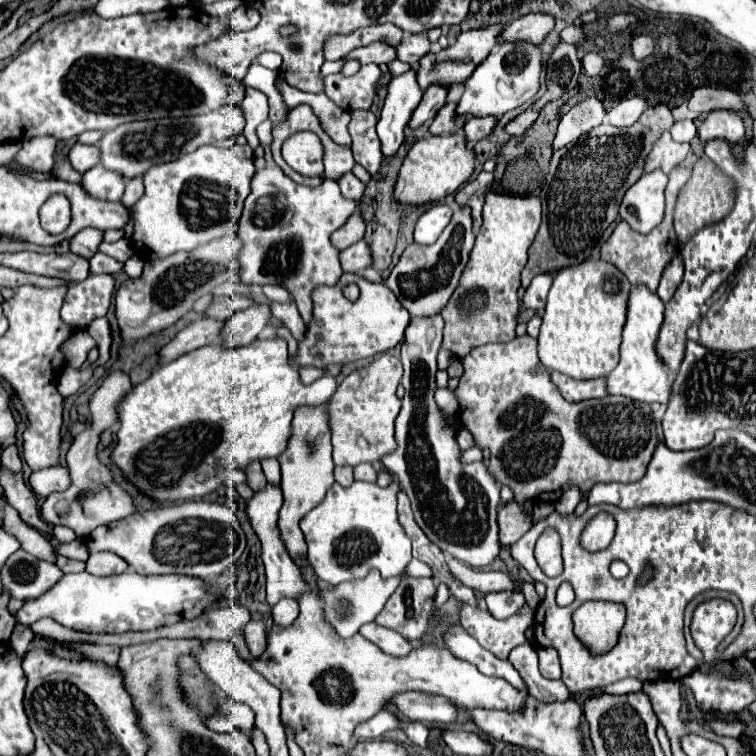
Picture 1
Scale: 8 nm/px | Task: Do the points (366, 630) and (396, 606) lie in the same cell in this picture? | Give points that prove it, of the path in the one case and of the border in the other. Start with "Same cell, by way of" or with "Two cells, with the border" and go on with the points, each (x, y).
Two cells, with the border (376, 621), (376, 624), (380, 624), (380, 626), (396, 631), (399, 635), (401, 635), (401, 637), (407, 638), (409, 641), (414, 643)

